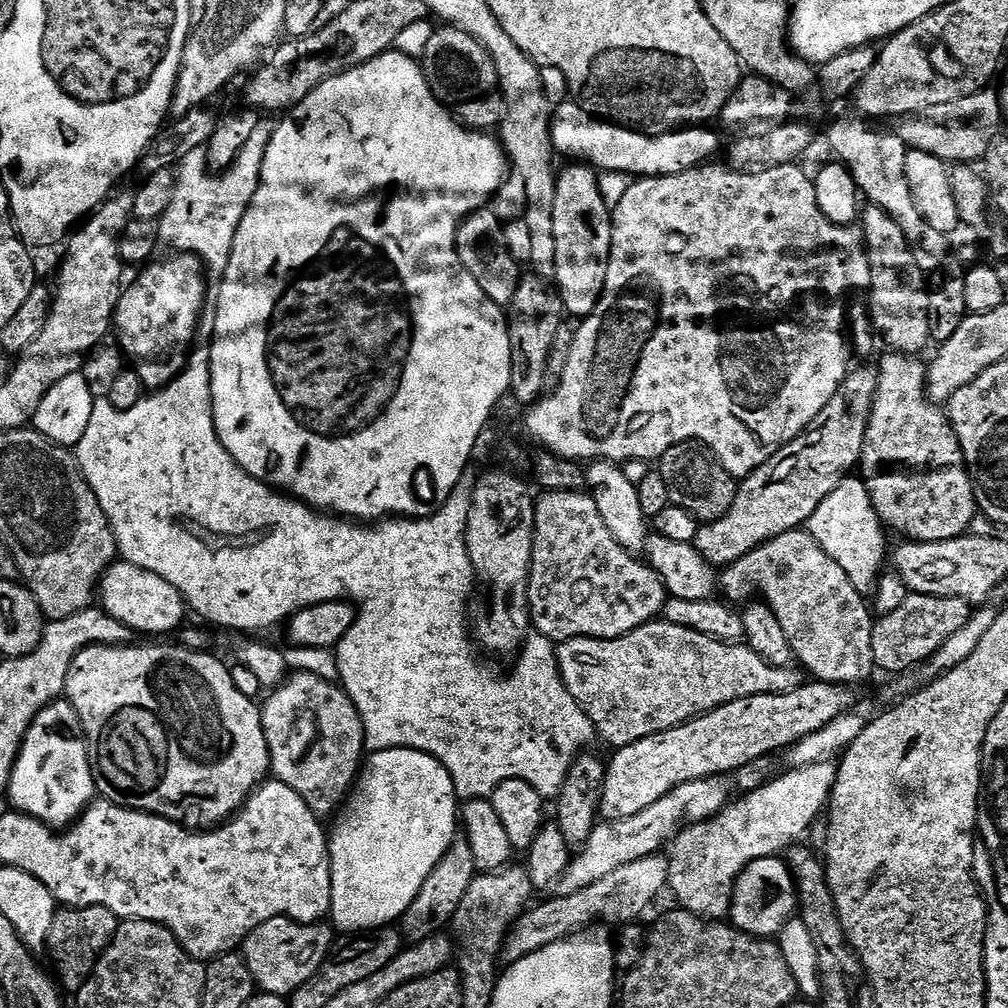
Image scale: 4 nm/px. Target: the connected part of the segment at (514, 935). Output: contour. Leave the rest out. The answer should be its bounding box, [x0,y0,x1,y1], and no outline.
[503,854,669,965]

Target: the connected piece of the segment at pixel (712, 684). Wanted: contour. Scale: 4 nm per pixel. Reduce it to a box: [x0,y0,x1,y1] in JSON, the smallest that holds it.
[558,622,762,750]

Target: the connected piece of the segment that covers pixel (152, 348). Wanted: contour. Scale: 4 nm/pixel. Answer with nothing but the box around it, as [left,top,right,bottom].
[114,252,204,390]

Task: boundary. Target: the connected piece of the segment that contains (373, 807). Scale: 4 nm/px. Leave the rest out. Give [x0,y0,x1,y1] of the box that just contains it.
[328,748,458,934]

